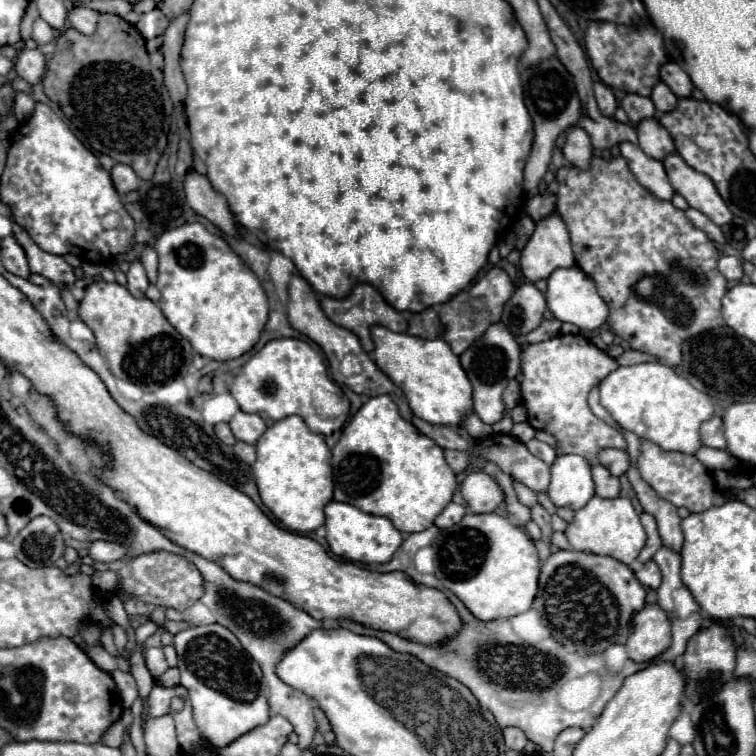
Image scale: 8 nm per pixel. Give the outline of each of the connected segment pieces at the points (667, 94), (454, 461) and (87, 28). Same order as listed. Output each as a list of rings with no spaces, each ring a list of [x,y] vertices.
[[[658,82],[654,86],[650,98],[652,98],[658,112],[670,112],[672,108],[676,108],[676,102],[678,102],[678,98],[672,94],[672,90],[664,82]]]
[[[444,450],[444,456],[446,456],[446,462],[448,466],[458,474],[458,472],[464,472],[468,468],[468,454],[466,452],[460,452],[460,450]]]
[[[76,6],[68,12],[68,22],[72,28],[76,28],[78,32],[92,36],[96,32],[96,22],[98,22],[98,12],[96,10],[88,10],[82,6]]]

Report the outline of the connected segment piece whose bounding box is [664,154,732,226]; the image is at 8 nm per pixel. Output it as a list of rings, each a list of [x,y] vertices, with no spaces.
[[[678,154],[666,156],[664,168],[668,172],[668,178],[670,178],[676,194],[686,198],[686,202],[692,208],[704,212],[718,226],[732,222],[732,212],[720,198],[720,194],[716,192],[712,180],[708,176],[690,168]]]

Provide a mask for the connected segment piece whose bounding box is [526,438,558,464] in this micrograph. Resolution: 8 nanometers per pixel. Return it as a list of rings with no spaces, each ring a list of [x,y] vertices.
[[[532,438],[530,442],[526,442],[526,448],[528,448],[534,456],[538,456],[540,460],[544,460],[546,464],[552,464],[552,462],[556,460],[556,456],[558,456],[552,446],[548,446],[546,442],[540,442],[540,440],[536,440],[536,438]]]

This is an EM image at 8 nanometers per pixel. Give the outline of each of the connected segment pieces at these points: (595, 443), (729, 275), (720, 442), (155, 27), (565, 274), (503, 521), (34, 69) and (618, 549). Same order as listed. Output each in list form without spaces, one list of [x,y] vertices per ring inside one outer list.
[[[558,334],[546,342],[532,344],[522,352],[522,382],[520,382],[520,402],[528,412],[528,424],[536,430],[544,430],[558,440],[558,454],[580,454],[588,460],[590,466],[596,466],[596,456],[604,448],[626,450],[626,440],[620,432],[610,428],[606,422],[596,418],[588,406],[588,394],[594,386],[598,386],[612,370],[618,368],[618,362],[608,356],[604,350],[596,348],[582,334]]]
[[[722,256],[718,260],[718,270],[726,276],[726,280],[742,280],[744,272],[742,272],[742,260],[736,256]]]
[[[720,416],[710,418],[708,422],[702,424],[700,428],[700,436],[702,436],[702,444],[710,446],[710,448],[726,448],[726,438],[724,438],[724,422]]]
[[[154,8],[152,12],[140,16],[136,28],[138,28],[138,32],[140,32],[144,38],[150,40],[150,38],[156,38],[156,36],[164,34],[166,28],[168,28],[168,24],[170,24],[170,22],[168,22],[168,18],[162,14],[162,10],[160,10],[160,8]]]
[[[578,266],[572,268],[558,268],[548,278],[548,292],[546,302],[552,314],[560,322],[570,322],[578,326],[582,332],[594,332],[608,320],[608,304],[600,300],[596,292],[596,284],[592,284],[592,278],[584,272],[580,272]]]
[[[466,514],[458,524],[444,530],[444,542],[440,546],[440,562],[436,576],[442,580],[442,586],[456,594],[464,606],[480,620],[498,620],[512,618],[530,610],[532,600],[538,590],[538,574],[540,560],[534,548],[534,542],[522,532],[522,528],[514,526],[508,518],[498,514]]]
[[[24,48],[18,58],[16,58],[16,72],[20,78],[24,78],[28,84],[38,84],[46,72],[46,60],[44,60],[44,54],[34,48],[34,50],[28,50]]]
[[[594,496],[584,508],[576,512],[574,522],[568,524],[566,528],[566,536],[574,550],[600,554],[600,556],[612,556],[620,560],[622,564],[632,564],[646,544],[646,532],[628,498],[608,500],[608,498]]]

